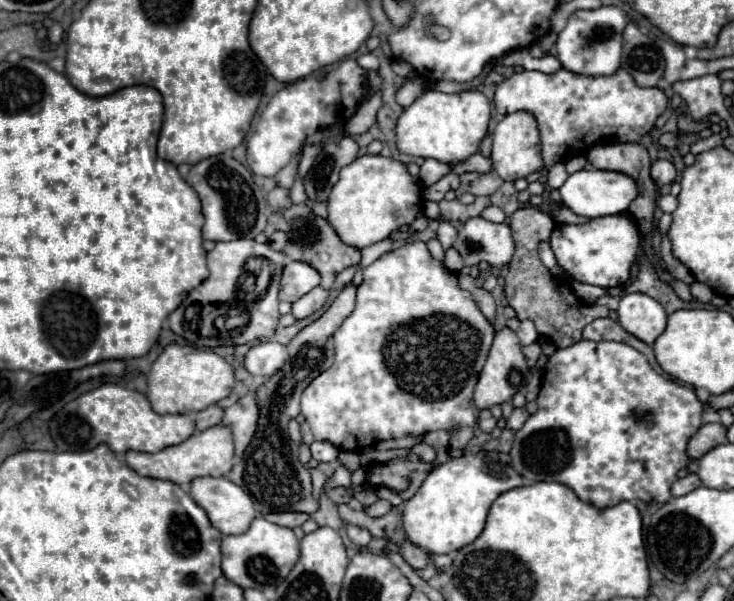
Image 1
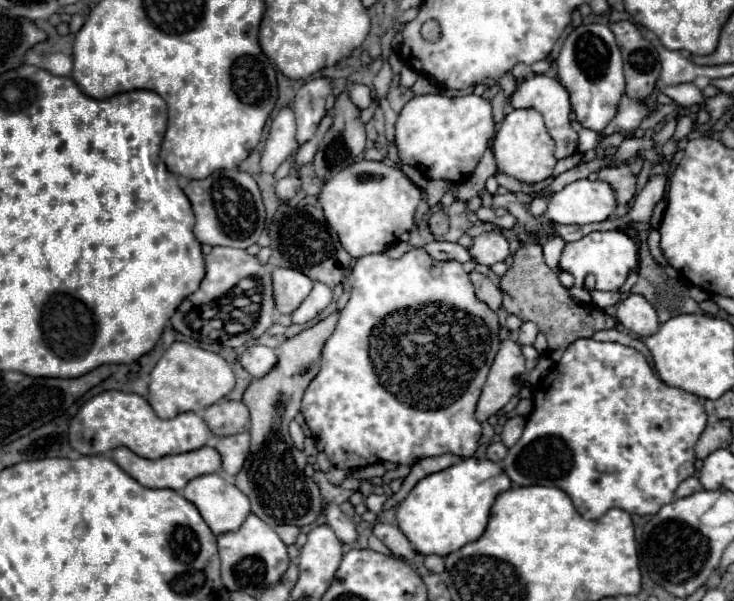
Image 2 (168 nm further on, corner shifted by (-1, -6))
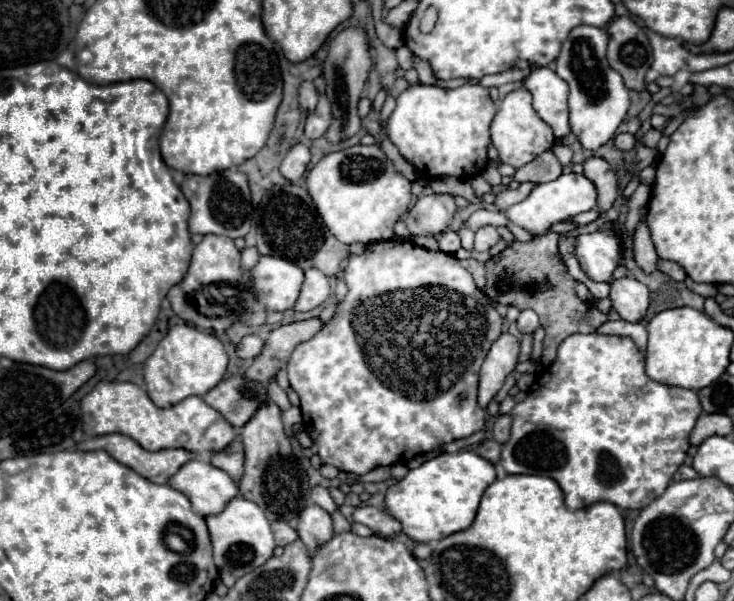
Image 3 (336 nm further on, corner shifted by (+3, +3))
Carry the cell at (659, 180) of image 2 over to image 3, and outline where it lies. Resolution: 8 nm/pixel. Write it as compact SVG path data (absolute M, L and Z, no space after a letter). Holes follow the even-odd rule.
M644 220L638 224L636 228L636 234L634 234L634 260L636 264L646 272L646 274L652 274L656 270L656 260L658 260L658 254L654 250L654 244L652 244L652 238L648 234L650 230L646 228Z

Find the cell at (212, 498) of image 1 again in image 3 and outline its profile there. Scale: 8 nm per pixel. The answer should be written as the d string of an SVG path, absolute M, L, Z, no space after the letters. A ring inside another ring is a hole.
M192 458L188 460L170 480L168 484L186 494L190 498L194 512L200 516L218 514L224 506L238 496L238 486L234 480L224 472L212 466L206 460Z

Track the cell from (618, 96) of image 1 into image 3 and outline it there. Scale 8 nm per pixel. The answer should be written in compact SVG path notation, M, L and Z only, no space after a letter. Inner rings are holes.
M548 66L534 68L524 80L524 88L534 96L534 110L552 128L556 138L570 134L568 124L568 86Z

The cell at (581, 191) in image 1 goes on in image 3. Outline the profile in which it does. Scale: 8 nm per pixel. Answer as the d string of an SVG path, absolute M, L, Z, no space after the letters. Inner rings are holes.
M562 174L558 176L556 180L552 182L546 182L546 184L538 184L532 188L532 192L526 196L526 200L510 206L506 210L506 218L528 230L530 234L534 236L542 236L550 230L552 224L558 224L562 220L568 220L580 212L588 212L596 206L596 188L594 184L584 176L584 174Z

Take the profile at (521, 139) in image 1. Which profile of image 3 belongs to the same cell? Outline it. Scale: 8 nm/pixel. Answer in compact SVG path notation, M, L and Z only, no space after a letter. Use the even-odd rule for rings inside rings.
M516 88L506 94L506 98L500 102L498 114L492 120L490 126L492 144L500 154L500 160L504 164L510 164L514 168L520 168L534 160L538 154L550 150L556 142L552 128L534 112L532 108L532 94L526 88Z

